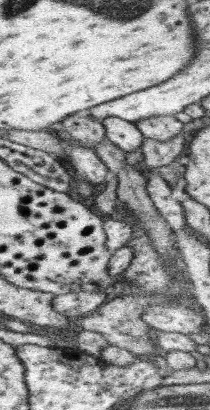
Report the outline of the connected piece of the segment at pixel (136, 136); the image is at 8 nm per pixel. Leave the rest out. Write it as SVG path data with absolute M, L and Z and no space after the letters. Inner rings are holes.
M108 116L100 121L104 128L104 138L123 153L137 151L142 145L142 134L134 123L121 120L117 116Z

